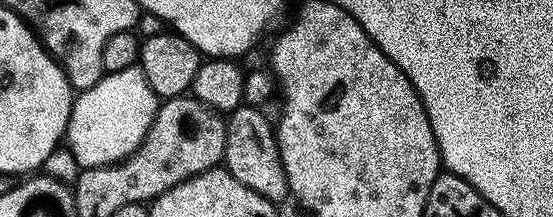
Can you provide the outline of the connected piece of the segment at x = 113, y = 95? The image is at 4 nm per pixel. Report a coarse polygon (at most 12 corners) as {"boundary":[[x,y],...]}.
{"boundary":[[140,65],[81,90],[66,144],[79,168],[142,145],[160,99]]}

